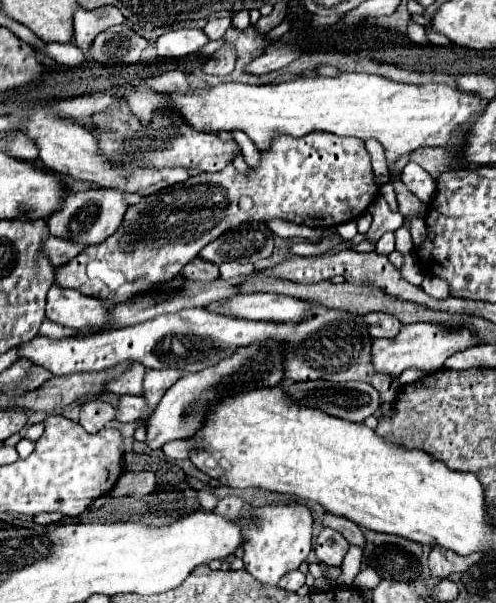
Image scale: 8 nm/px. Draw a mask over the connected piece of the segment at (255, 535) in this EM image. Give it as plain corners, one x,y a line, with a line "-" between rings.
303,503
295,505
265,505
251,507
247,513
253,515
255,525
245,531
243,543
243,561
245,569
261,583
269,587
279,587
279,581
285,573
299,569
311,551
313,537
313,513

